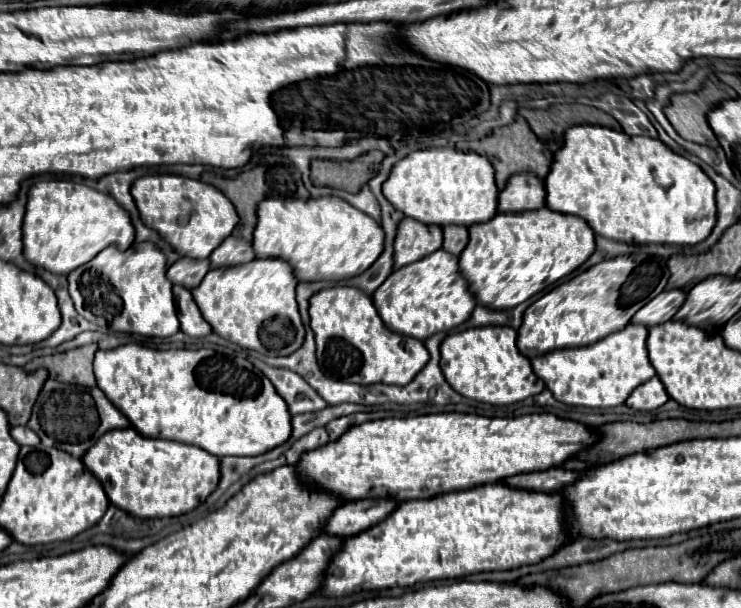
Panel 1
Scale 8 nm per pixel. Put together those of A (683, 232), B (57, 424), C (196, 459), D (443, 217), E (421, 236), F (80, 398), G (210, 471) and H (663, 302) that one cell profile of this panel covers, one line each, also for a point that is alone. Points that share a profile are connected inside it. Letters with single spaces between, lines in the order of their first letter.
A
B F
C G
D
E
H

